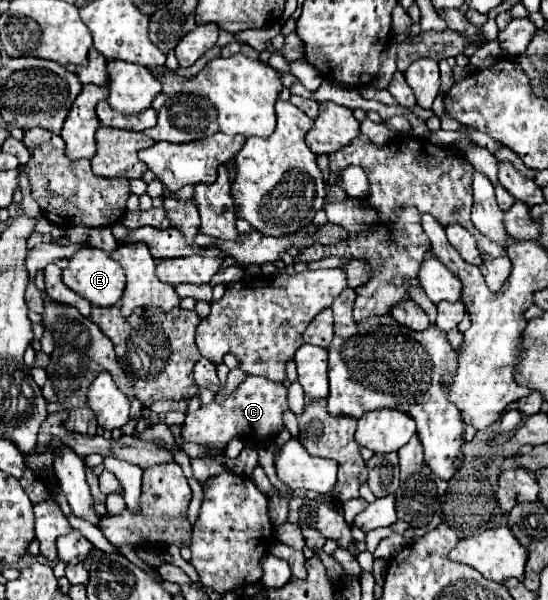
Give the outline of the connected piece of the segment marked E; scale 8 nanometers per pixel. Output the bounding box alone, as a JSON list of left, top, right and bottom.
[62,247,124,307]

